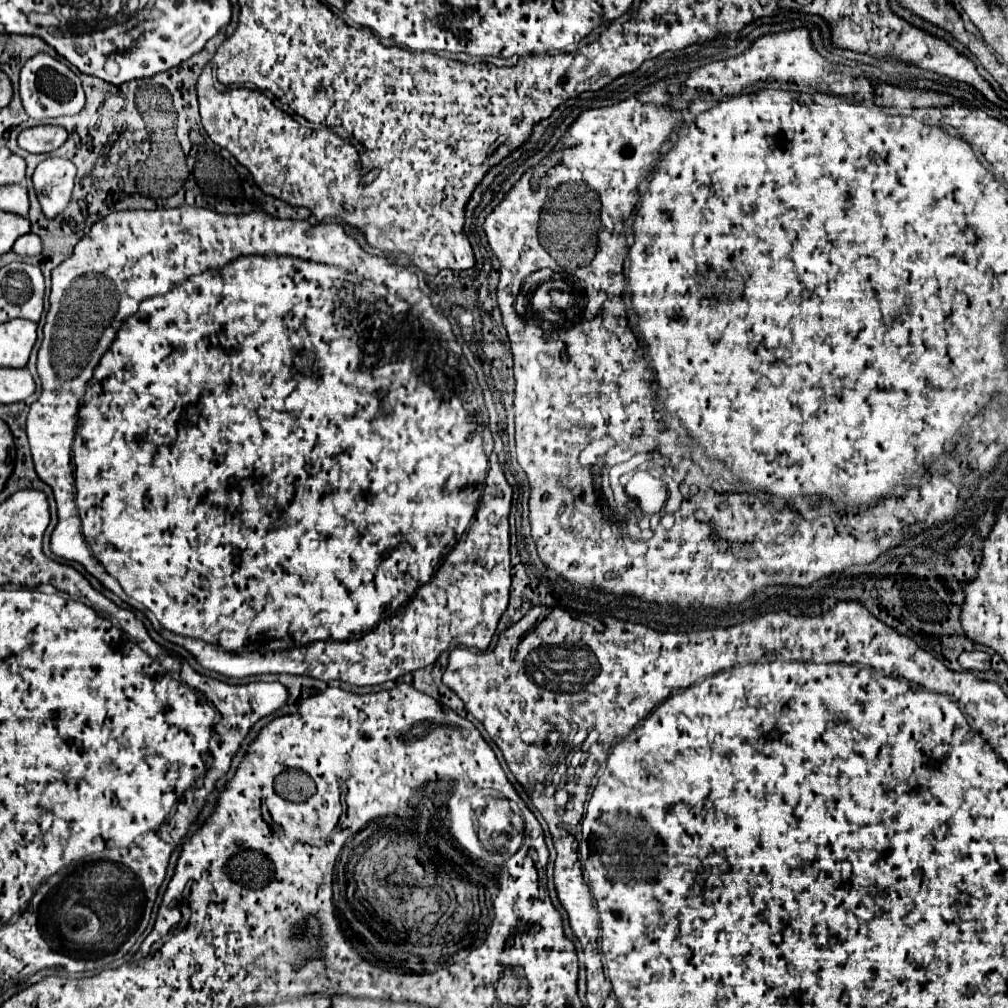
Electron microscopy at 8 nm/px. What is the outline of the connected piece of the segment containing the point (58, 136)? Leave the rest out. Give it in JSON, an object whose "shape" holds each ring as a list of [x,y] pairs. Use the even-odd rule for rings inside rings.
{"shape":[[[39,125],[25,129],[19,135],[19,147],[29,153],[51,153],[59,149],[67,139],[67,131],[63,127]]]}

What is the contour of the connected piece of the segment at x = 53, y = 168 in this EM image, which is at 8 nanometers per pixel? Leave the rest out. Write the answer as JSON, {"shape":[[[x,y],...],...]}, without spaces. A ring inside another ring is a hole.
{"shape":[[[49,157],[37,165],[33,173],[33,185],[47,219],[57,217],[69,205],[73,181],[75,181],[75,165],[67,159]]]}

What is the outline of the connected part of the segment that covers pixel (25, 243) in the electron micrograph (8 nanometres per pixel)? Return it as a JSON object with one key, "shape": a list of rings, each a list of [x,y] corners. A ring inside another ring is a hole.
{"shape":[[[25,233],[21,235],[15,243],[13,243],[13,251],[19,257],[31,257],[31,255],[39,255],[41,253],[41,241],[35,233]]]}

